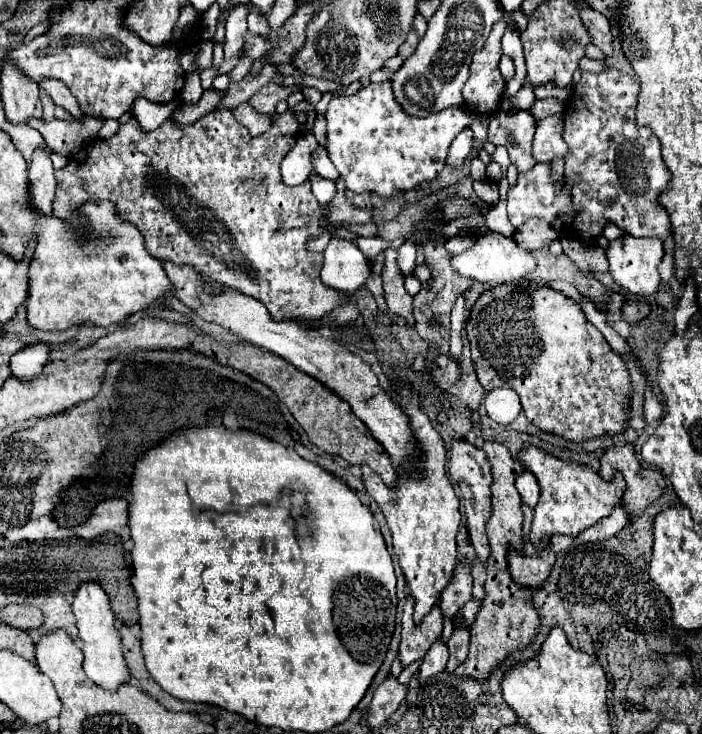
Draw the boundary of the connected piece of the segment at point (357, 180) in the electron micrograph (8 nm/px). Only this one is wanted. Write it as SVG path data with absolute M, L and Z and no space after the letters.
M390 81L384 83L370 83L366 87L360 87L354 95L338 95L330 101L328 111L326 111L326 121L328 121L328 157L332 159L334 167L340 171L340 177L346 181L346 187L362 193L362 191L372 191L384 197L390 197L394 191L406 191L422 185L424 181L434 179L446 163L450 143L454 137L468 127L476 117L472 111L464 111L464 107L448 107L436 115L428 115L424 119L416 119L396 103L396 97L392 95L392 85Z

